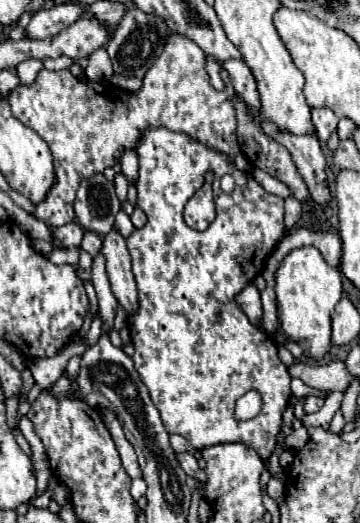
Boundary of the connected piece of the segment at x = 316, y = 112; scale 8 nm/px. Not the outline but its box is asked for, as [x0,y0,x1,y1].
[312,107,340,151]

